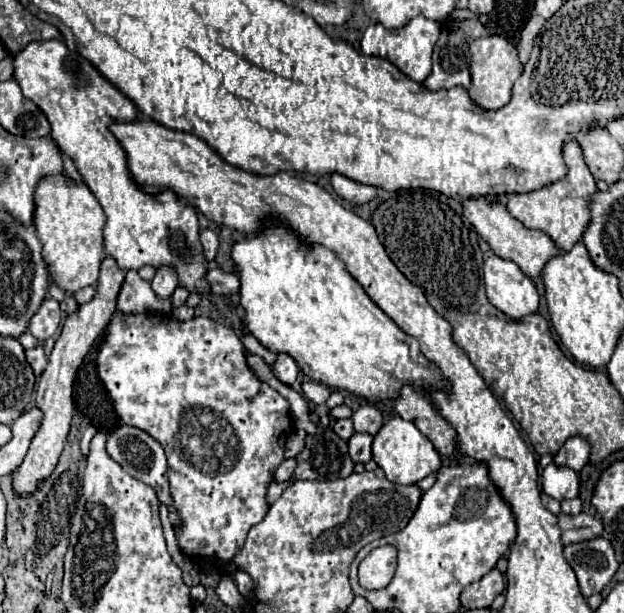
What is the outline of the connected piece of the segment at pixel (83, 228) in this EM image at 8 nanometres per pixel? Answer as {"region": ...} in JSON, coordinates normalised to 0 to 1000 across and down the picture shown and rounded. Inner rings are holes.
{"region":[[[106,282],[74,285],[58,305],[58,341],[54,367],[58,383],[67,393],[67,416],[77,439],[99,475],[125,475],[131,468],[151,465],[157,458],[160,429],[167,423],[167,347],[144,308],[131,308],[128,295],[119,295]],[[61,344],[61,354],[58,354]]]}

